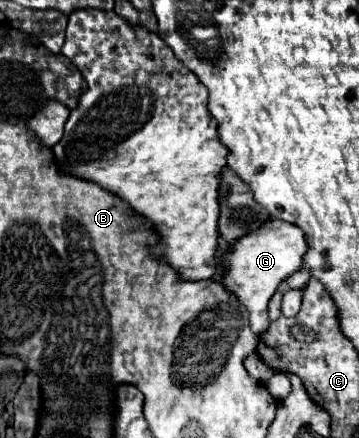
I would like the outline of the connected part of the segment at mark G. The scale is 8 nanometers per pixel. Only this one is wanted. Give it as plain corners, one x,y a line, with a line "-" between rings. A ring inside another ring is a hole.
273,219
265,225
261,225
257,231
241,237
231,247
231,251
225,255
227,273
225,273
223,283
247,307
247,311
251,315
253,333
259,335
269,325
269,311
267,311
269,299
273,297
277,287
287,277
291,277
293,273
297,273
299,269
305,267
303,255
307,253
307,249
309,247
307,247
307,241
305,241
305,233
297,225

